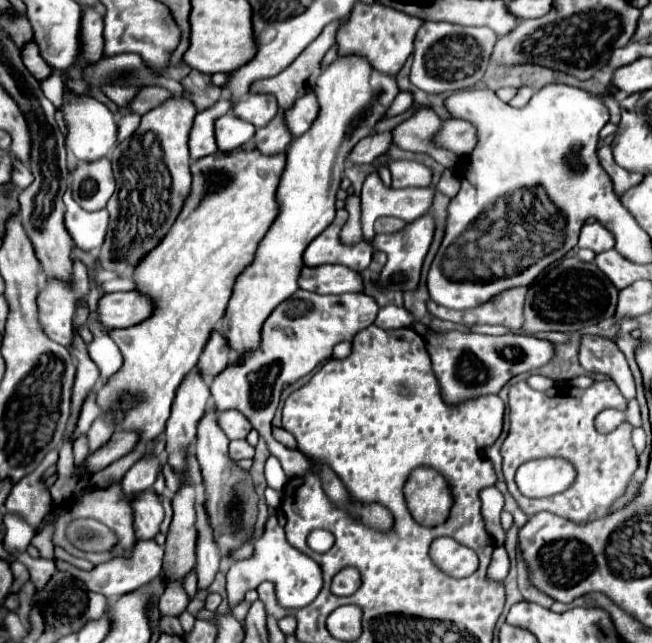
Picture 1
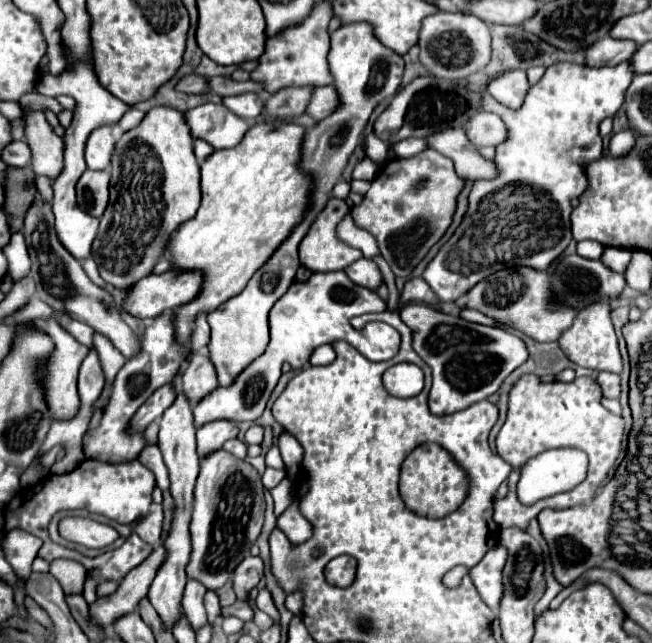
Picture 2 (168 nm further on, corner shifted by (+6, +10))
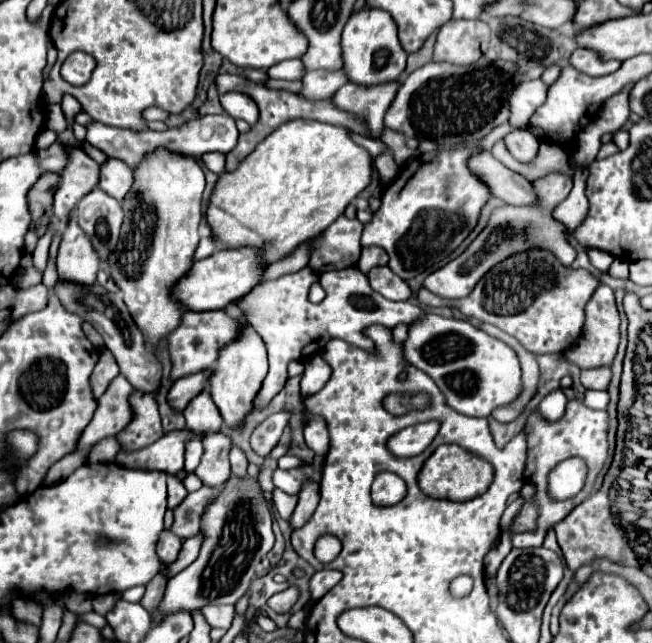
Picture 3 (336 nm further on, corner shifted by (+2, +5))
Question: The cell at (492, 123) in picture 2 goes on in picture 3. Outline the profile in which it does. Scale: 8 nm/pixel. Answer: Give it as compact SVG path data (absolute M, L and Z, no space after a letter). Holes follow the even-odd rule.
M511 131L507 133L505 137L505 143L507 143L507 149L511 151L511 155L521 161L521 163L529 163L537 157L537 151L539 151L539 139L529 133L529 131Z

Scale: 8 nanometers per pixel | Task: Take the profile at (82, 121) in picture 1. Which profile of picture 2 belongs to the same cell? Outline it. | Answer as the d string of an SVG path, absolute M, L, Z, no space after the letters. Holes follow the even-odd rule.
M101 126L97 128L85 144L85 162L93 170L105 170L109 168L111 162L111 152L113 152L113 136L111 136L111 126Z

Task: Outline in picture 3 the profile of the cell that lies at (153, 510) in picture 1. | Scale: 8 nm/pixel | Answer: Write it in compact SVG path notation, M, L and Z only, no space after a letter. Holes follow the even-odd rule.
M163 531L157 543L157 555L163 565L171 565L177 559L177 553L181 551L181 539L175 537L171 531Z

